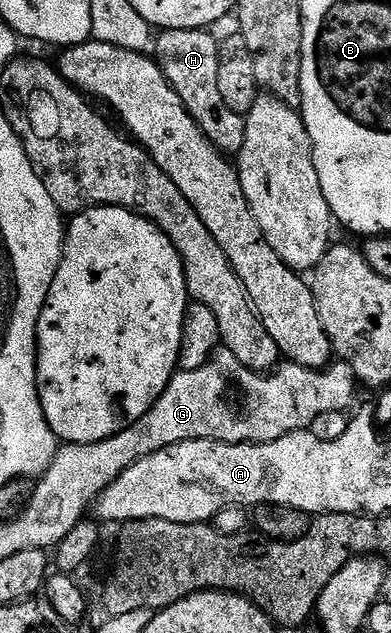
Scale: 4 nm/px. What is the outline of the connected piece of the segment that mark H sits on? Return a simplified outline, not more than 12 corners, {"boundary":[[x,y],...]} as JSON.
{"boundary":[[166,29],[153,58],[187,112],[224,153],[245,141],[244,116],[217,89],[220,40]]}

